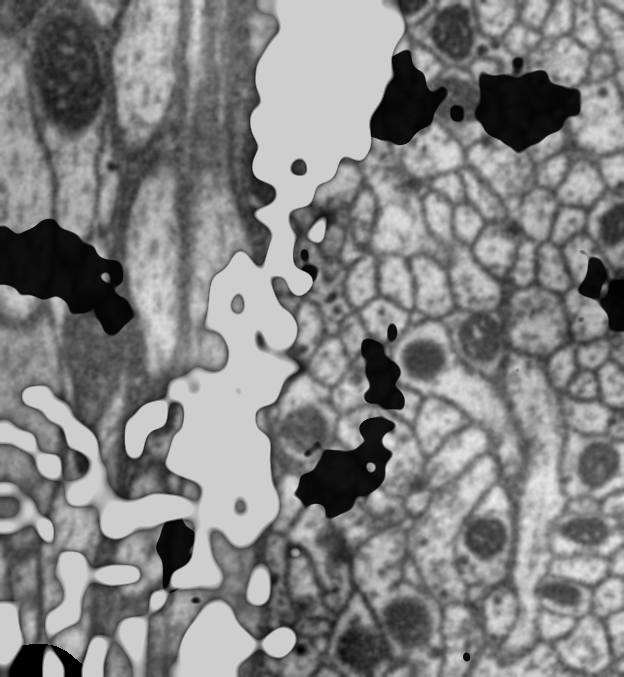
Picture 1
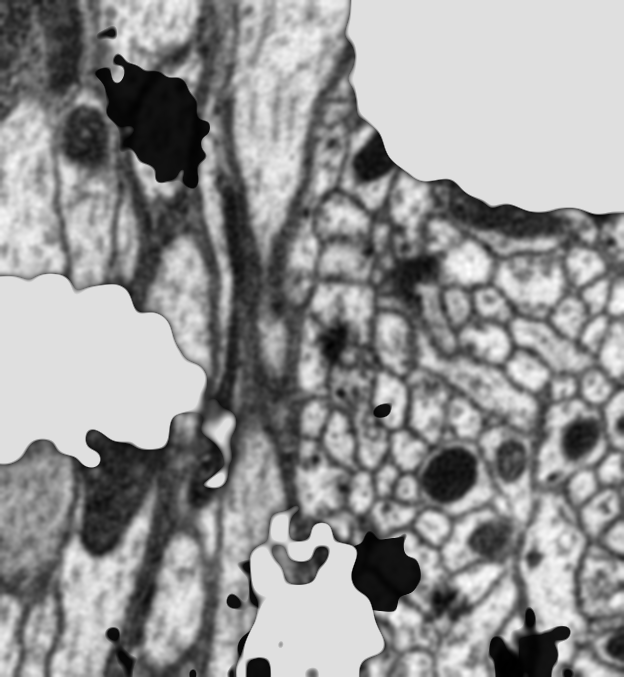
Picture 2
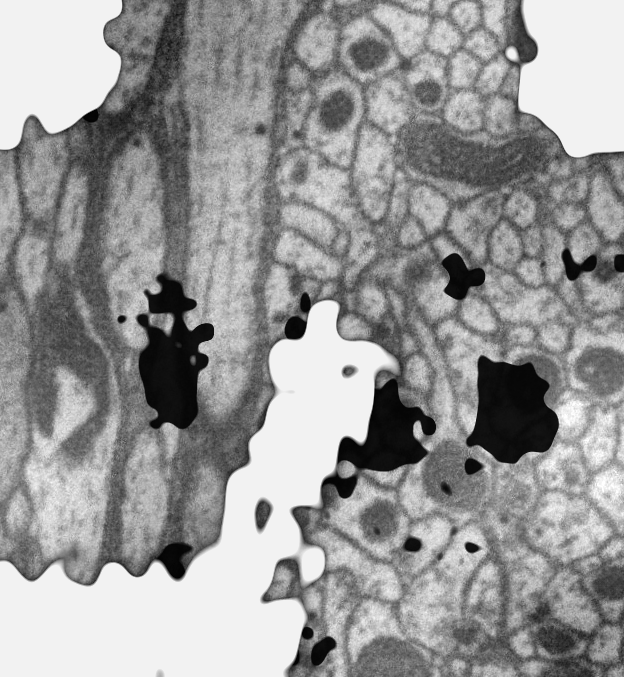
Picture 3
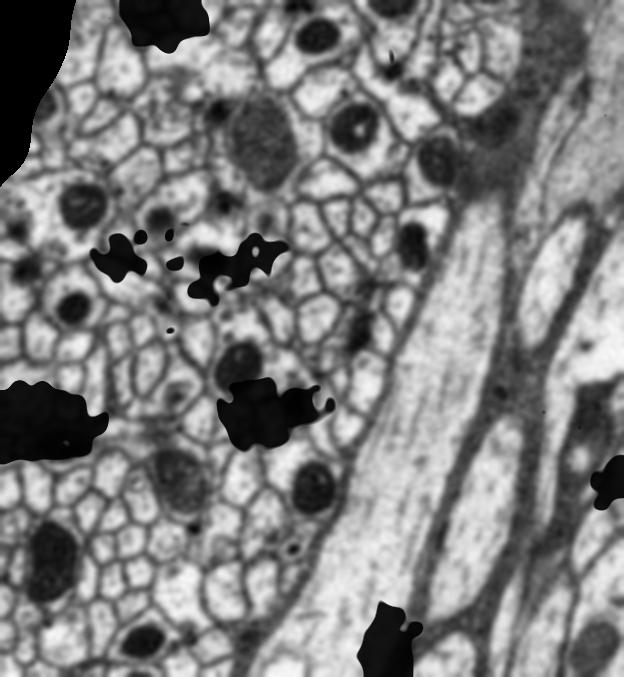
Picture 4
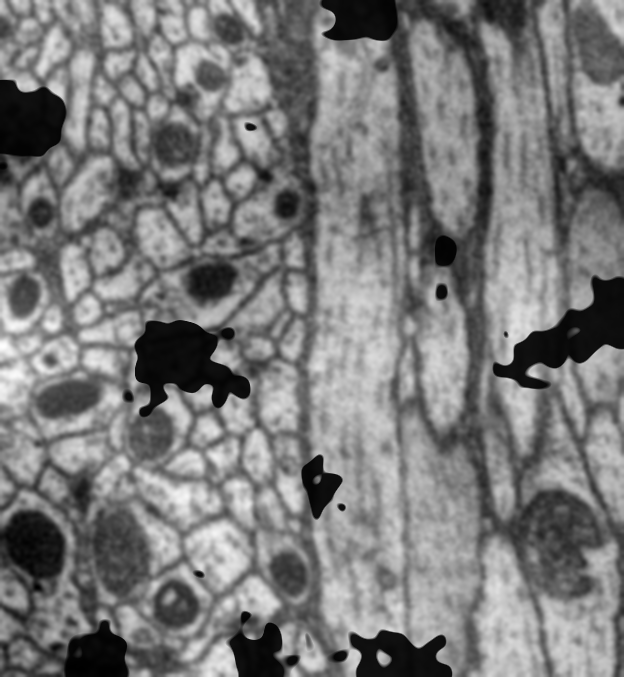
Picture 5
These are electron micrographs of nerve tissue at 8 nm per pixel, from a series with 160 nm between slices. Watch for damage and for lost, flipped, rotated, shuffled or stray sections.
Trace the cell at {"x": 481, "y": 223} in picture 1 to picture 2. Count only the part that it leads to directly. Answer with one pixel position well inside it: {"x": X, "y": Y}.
{"x": 490, "y": 344}

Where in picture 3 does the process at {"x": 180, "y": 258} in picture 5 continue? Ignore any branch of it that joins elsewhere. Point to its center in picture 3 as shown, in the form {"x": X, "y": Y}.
{"x": 426, "y": 205}

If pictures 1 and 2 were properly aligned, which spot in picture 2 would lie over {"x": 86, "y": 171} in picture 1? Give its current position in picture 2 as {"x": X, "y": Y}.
{"x": 103, "y": 275}

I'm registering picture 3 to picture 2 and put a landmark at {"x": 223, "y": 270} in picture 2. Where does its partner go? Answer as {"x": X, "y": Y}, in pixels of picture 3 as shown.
{"x": 170, "y": 213}

